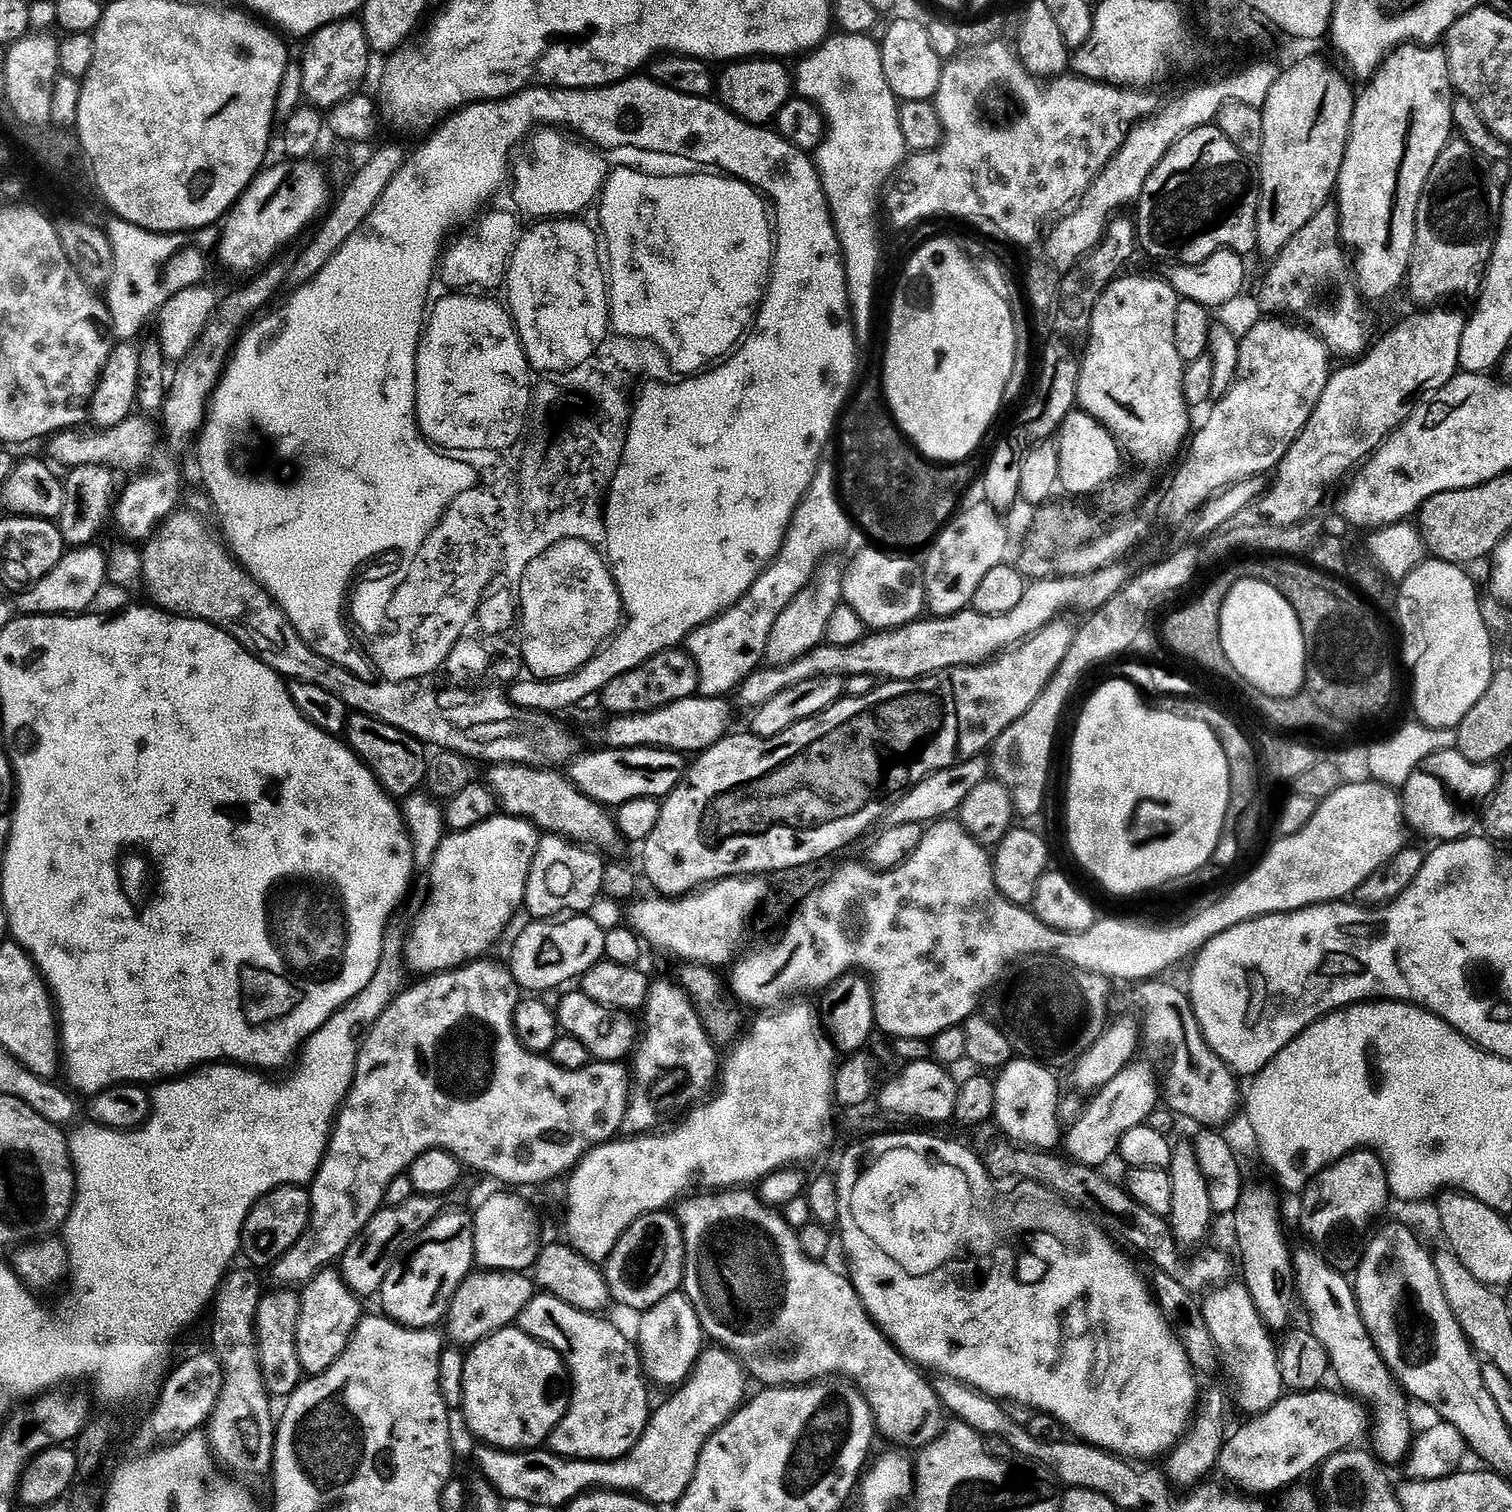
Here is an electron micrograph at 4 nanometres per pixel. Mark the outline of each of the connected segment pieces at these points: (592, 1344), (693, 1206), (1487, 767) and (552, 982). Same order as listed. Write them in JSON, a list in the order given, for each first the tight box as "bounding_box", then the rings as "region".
[{"bounding_box":[518,1294,650,1460],"region":[[[536,1294],[533,1295],[532,1300],[526,1302],[526,1306],[518,1319],[518,1326],[522,1331],[530,1334],[534,1339],[542,1341],[543,1344],[550,1345],[554,1351],[563,1356],[567,1375],[569,1377],[572,1375],[572,1396],[570,1395],[570,1399],[568,1400],[568,1409],[562,1418],[562,1422],[558,1422],[558,1426],[549,1434],[546,1441],[547,1447],[555,1452],[557,1456],[566,1456],[573,1460],[616,1460],[619,1456],[625,1456],[639,1442],[640,1435],[646,1430],[646,1426],[648,1425],[650,1419],[650,1407],[648,1408],[649,1385],[646,1383],[645,1372],[643,1366],[640,1364],[640,1353],[637,1345],[631,1339],[628,1341],[628,1336],[622,1329],[615,1328],[610,1321],[603,1320],[604,1318],[600,1314],[574,1310],[574,1306],[562,1302],[556,1296]]]},{"bounding_box":[679,1190,946,1450],"region":[[[716,1190],[711,1194],[689,1195],[679,1208],[680,1229],[684,1231],[683,1287],[687,1289],[687,1297],[697,1298],[693,1306],[702,1328],[708,1325],[708,1311],[704,1295],[694,1288],[693,1253],[709,1225],[731,1216],[740,1215],[749,1220],[758,1218],[758,1222],[763,1223],[769,1232],[778,1232],[788,1266],[790,1262],[796,1262],[796,1268],[786,1268],[788,1306],[776,1324],[768,1332],[764,1330],[762,1340],[758,1340],[764,1346],[770,1346],[770,1352],[776,1352],[776,1358],[752,1358],[752,1365],[746,1369],[751,1379],[753,1376],[761,1380],[764,1386],[795,1386],[817,1374],[845,1374],[855,1381],[866,1398],[882,1436],[890,1436],[908,1448],[919,1450],[940,1435],[946,1424],[946,1409],[933,1381],[928,1381],[923,1376],[925,1373],[911,1360],[907,1360],[872,1321],[845,1273],[843,1276],[827,1268],[827,1263],[811,1260],[805,1255],[800,1248],[797,1233],[788,1227],[783,1215],[775,1207],[761,1203],[757,1193],[752,1190]]]},{"bounding_box":[1402,748,1502,842],"region":[[[1443,748],[1430,753],[1402,787],[1404,819],[1411,831],[1429,836],[1432,842],[1463,840],[1473,835],[1475,828],[1472,827],[1478,824],[1478,809],[1491,800],[1500,784],[1502,772],[1496,767],[1495,763],[1470,762],[1470,758],[1455,748]]]},{"bounding_box":[510,914,605,994],"region":[[[568,914],[563,918],[536,918],[520,932],[512,948],[510,971],[521,989],[544,994],[547,988],[556,988],[567,980],[575,981],[586,970],[605,959],[603,938],[605,929],[588,914]]]}]

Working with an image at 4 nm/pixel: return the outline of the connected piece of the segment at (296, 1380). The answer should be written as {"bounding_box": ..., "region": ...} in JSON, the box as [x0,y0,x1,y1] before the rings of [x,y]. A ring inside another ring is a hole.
{"bounding_box":[254,1290,302,1398],"region":[[[272,1290],[269,1294],[261,1295],[260,1305],[256,1311],[256,1334],[254,1337],[254,1351],[260,1369],[260,1382],[265,1391],[272,1398],[287,1398],[300,1387],[302,1383],[302,1369],[298,1350],[296,1349],[296,1319],[300,1317],[300,1297],[292,1290]]]}

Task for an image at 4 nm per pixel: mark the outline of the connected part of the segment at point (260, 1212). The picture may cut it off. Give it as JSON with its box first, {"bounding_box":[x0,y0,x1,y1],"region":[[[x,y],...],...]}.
{"bounding_box":[240,1184,311,1265],"region":[[[286,1184],[282,1188],[273,1188],[260,1197],[246,1214],[240,1235],[240,1252],[248,1255],[256,1264],[271,1265],[283,1252],[296,1245],[300,1235],[308,1229],[308,1217],[311,1215],[307,1187]]]}

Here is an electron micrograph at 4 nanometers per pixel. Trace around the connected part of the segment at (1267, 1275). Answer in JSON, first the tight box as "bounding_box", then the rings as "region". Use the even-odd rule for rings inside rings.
{"bounding_box":[1234,1190,1294,1334],"region":[[[1245,1190],[1236,1207],[1234,1219],[1236,1244],[1240,1247],[1238,1264],[1242,1269],[1242,1283],[1248,1288],[1250,1298],[1254,1298],[1254,1306],[1265,1328],[1273,1333],[1277,1332],[1276,1334],[1283,1333],[1293,1323],[1294,1258],[1292,1254],[1288,1254],[1280,1218],[1266,1193]]]}

